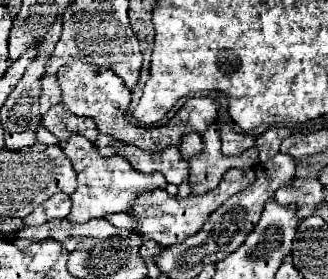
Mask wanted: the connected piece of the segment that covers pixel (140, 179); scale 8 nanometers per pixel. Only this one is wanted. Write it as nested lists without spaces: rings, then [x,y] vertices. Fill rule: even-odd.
[[[71,134],[65,142],[61,142],[61,148],[77,172],[77,190],[71,194],[73,206],[67,216],[69,222],[87,222],[91,218],[105,218],[107,214],[115,212],[129,212],[131,200],[135,200],[135,196],[167,186],[163,174],[159,172],[141,174],[133,170],[131,164],[121,156],[103,158],[99,150],[95,150],[95,146],[79,134]]]

